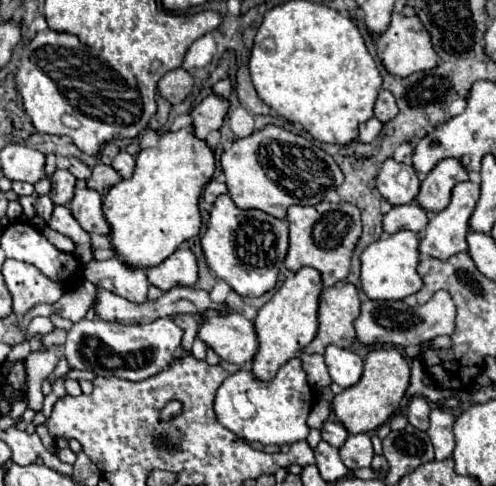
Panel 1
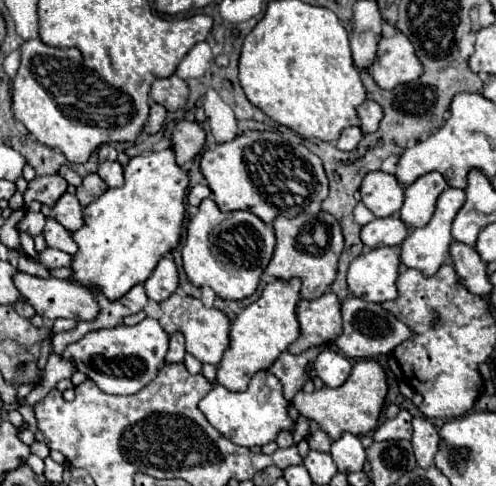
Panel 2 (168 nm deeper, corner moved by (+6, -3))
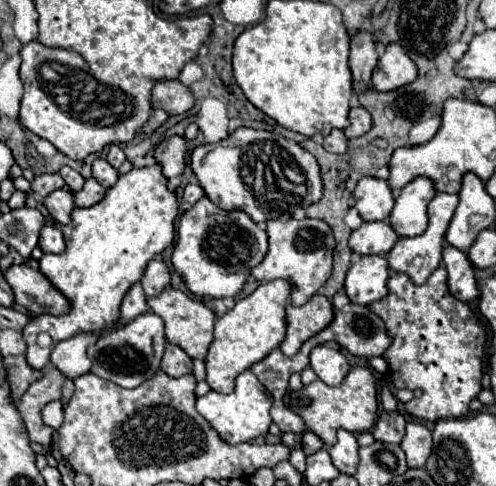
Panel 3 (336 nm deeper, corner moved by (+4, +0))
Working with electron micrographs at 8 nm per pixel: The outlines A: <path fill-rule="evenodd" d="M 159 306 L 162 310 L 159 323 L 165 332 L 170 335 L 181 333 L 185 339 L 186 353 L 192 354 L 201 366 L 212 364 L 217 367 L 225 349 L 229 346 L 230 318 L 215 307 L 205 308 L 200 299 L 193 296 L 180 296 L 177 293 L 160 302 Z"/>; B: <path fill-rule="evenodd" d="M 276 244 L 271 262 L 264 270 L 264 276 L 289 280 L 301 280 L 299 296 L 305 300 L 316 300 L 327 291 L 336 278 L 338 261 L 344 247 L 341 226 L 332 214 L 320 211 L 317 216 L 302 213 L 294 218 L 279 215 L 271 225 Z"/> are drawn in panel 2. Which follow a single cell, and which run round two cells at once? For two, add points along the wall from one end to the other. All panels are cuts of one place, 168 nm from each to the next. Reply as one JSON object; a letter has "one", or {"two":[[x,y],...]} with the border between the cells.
{"A":"one","B":"one"}

